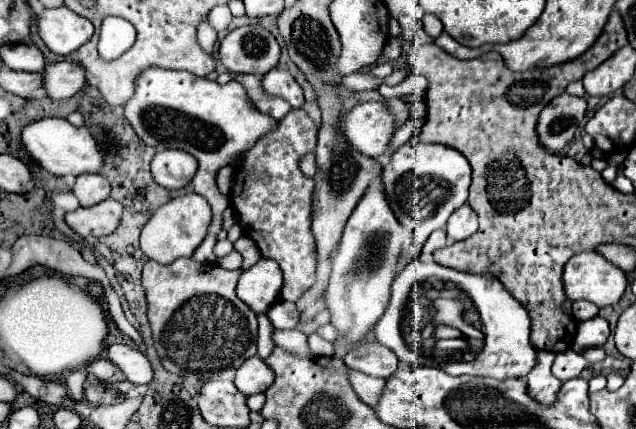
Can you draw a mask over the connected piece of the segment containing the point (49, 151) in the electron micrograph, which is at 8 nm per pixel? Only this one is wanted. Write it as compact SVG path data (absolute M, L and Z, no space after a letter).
M39 119L23 129L23 145L33 155L33 159L53 175L81 175L99 173L103 167L103 155L95 139L89 135L87 127L75 127L67 119Z

